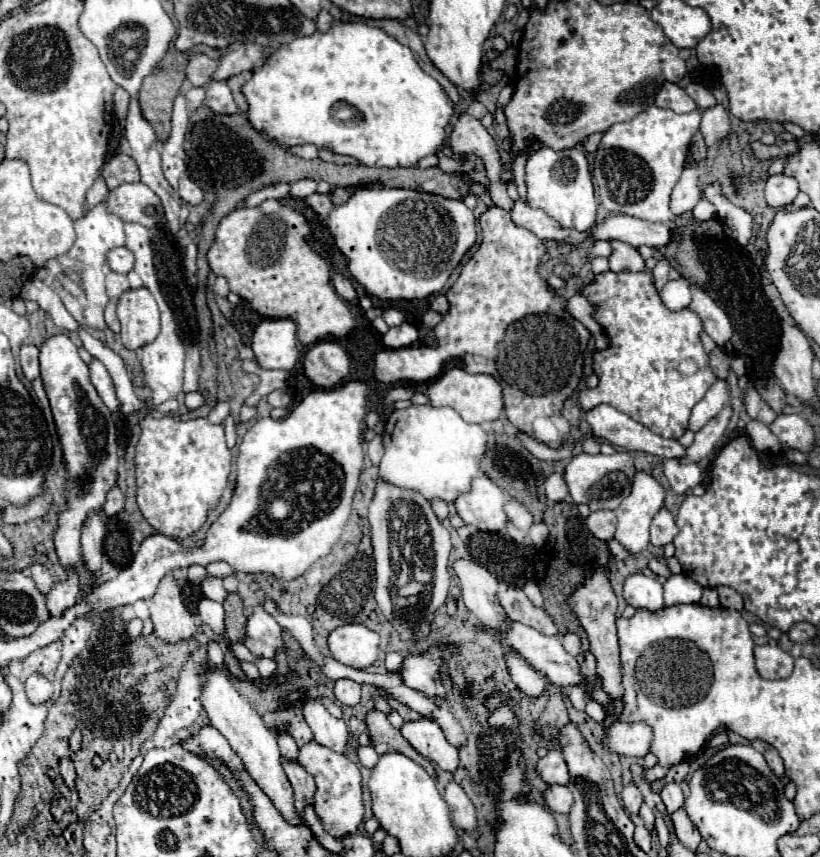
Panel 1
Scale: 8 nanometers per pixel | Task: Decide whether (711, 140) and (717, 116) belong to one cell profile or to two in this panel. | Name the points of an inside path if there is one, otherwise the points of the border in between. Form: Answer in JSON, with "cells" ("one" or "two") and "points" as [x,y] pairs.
{"cells":"one","points":[[716,128]]}

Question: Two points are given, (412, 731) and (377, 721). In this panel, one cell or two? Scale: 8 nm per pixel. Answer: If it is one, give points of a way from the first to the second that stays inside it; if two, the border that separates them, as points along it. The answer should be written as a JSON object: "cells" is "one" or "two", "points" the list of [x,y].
{"cells":"two","points":[[400,729],[403,738],[421,756],[424,756],[429,761]]}

